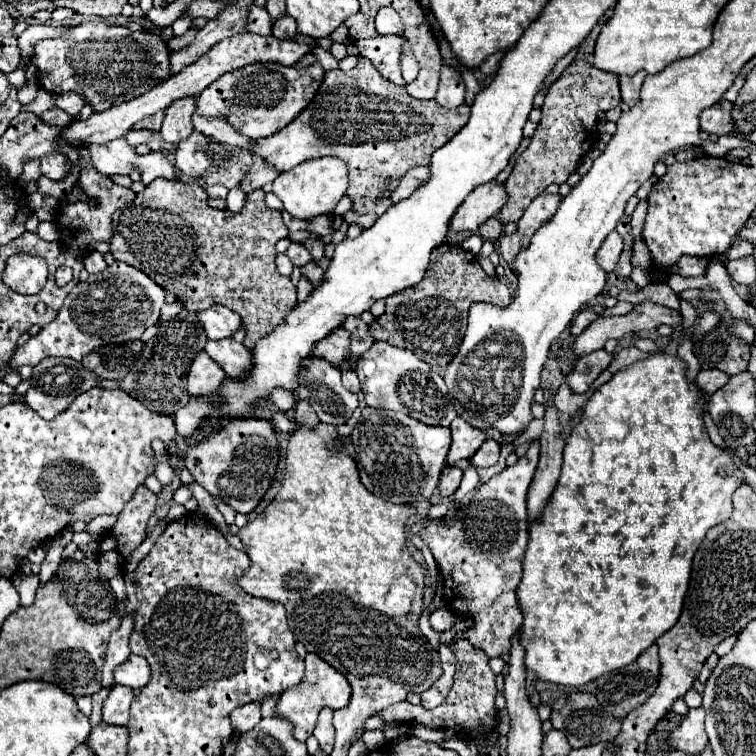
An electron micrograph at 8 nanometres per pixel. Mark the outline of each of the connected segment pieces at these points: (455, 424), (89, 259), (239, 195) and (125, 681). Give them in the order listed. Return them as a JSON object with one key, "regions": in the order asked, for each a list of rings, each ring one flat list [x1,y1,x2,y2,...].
{"regions":[[[456,417,452,421,450,431,452,431,452,445,450,445,450,451,448,451,448,463,472,457,486,439,484,431,472,427,470,423,466,423,460,417]],[[90,251,84,257,84,267,86,267,88,273,100,273,100,271,106,269,106,261,104,261,104,257,98,251]],[[234,187,228,191,228,197,226,197,226,203,228,203,228,211,232,213,238,213,242,207,244,207,244,201,246,201,246,193,240,191,240,187]],[[130,655,124,663,120,663,116,667,114,681,118,685,140,689,140,687,144,687,150,681,150,667,148,667,148,663,142,657]]]}

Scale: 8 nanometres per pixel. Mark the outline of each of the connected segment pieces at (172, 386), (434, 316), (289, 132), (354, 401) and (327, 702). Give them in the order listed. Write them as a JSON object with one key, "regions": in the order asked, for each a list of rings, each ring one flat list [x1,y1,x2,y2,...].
{"regions":[[[182,311,160,325,158,333,142,347,132,371,118,381,118,387,144,403,152,413,172,415,172,411,178,411,190,399,186,391,186,373,192,365,192,359,204,349,206,341,204,329,200,327,200,321,196,321,196,313]],[[444,243,442,247,436,247,432,259,438,261,430,263,424,279,416,287,408,287,386,299,386,313,374,319,370,331,376,341,410,349,432,367,446,367,464,339,470,305,482,301,506,307,506,303,512,301,512,295,504,283,484,273,474,253,458,245]],[[360,57,358,67,354,67,352,71,340,71,340,69,326,71,324,83,320,85,320,91,314,95,310,105,282,131,274,133,272,137,258,139,252,153,264,157,266,163,270,167,276,167,278,171,294,169,296,165,308,159,316,159,324,155,342,159,348,167,348,179,350,179,346,195,354,201,350,213,344,215,344,221,348,225,354,223,360,225,362,229,368,229,372,223,376,223,376,219,384,211,392,207,392,187,396,187,404,171,416,165,428,165,432,153,438,147,446,145,466,125,470,117,470,107,466,103,456,107,456,117,444,117,444,113,446,113,444,107,440,107,438,113,436,101,420,101,410,97,404,87,386,81,368,59]],[[312,357,306,361,296,393,308,399,318,419,328,425,344,425,358,409,358,397,340,381,340,369,328,365,324,359]],[[308,653,306,655,304,679,296,687,290,687,288,691,282,693,282,697,276,705,276,715,290,719,290,723,294,725,294,737,298,741,306,741,314,731,316,717,318,717,320,709,324,709,324,707,342,709,350,703,350,695,352,695,352,689,350,689,348,679,340,671,330,667,326,661,322,661,318,655]]]}

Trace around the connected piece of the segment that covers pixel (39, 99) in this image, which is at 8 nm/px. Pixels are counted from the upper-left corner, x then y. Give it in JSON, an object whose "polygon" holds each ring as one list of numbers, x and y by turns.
{"polygon":[[38,91,36,99,32,103,28,103,28,107,20,107,20,111,28,111,28,113,34,113,34,115,40,115,42,111,48,111,52,107,54,107,54,95]]}

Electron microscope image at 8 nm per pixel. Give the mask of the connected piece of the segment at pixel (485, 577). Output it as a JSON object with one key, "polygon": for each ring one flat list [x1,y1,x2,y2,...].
{"polygon":[[532,441,530,449,524,457,518,459,516,465,502,469,496,477,484,483,480,489,474,491,470,503,462,505,456,513,456,519,450,527,446,523,432,521,422,533,422,541,430,547,434,559,438,561,440,573,444,577,444,599,450,605,452,599,458,599,460,613,472,619,474,627,464,631,464,637,478,649,486,651,488,657,500,657,500,653,510,651,510,637,522,627,522,611,518,609,516,587,522,579,522,559,528,545,528,515,526,515,526,495,530,481,534,477,536,465,540,455,540,441]]}

